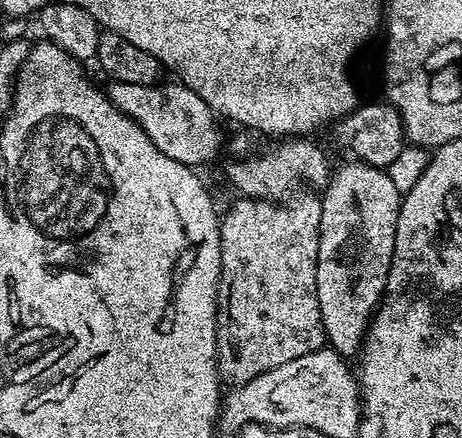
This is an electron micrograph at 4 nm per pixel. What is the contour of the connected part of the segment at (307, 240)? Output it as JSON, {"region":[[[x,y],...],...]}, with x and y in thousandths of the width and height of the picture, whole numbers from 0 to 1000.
{"region":[[[682,441],[647,443],[632,443],[619,459],[517,450],[494,477],[491,491],[487,482],[481,493],[474,514],[474,712],[465,749],[470,833],[476,868],[485,877],[537,874],[548,870],[548,861],[565,861],[565,852],[582,852],[582,842],[617,833],[617,824],[660,815],[660,806],[677,806],[701,790],[695,705],[686,696],[686,596],[699,459]]]}

